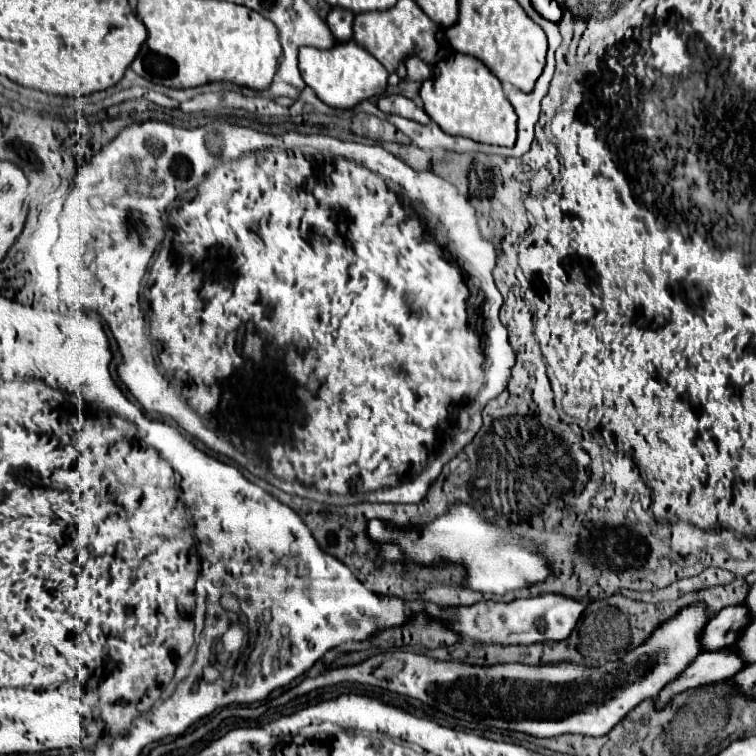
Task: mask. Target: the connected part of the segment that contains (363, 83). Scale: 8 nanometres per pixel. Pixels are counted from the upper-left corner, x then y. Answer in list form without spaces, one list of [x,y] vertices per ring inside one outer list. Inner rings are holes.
[[[338,41],[332,49],[302,47],[300,73],[306,85],[312,87],[316,95],[330,107],[354,107],[362,99],[382,95],[386,91],[388,79],[388,71],[362,45],[354,41]]]

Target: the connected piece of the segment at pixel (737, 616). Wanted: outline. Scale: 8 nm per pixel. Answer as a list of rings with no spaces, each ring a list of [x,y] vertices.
[[[734,605],[716,613],[702,633],[702,651],[716,651],[722,647],[734,647],[740,639],[746,625],[750,625],[750,615],[746,615],[746,607]]]

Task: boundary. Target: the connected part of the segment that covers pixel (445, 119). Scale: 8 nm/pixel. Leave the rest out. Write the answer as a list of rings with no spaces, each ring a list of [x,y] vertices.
[[[452,53],[434,65],[432,77],[420,87],[420,99],[428,115],[450,135],[462,135],[488,145],[504,147],[512,147],[516,141],[518,115],[514,107],[502,93],[498,77],[472,55]]]

